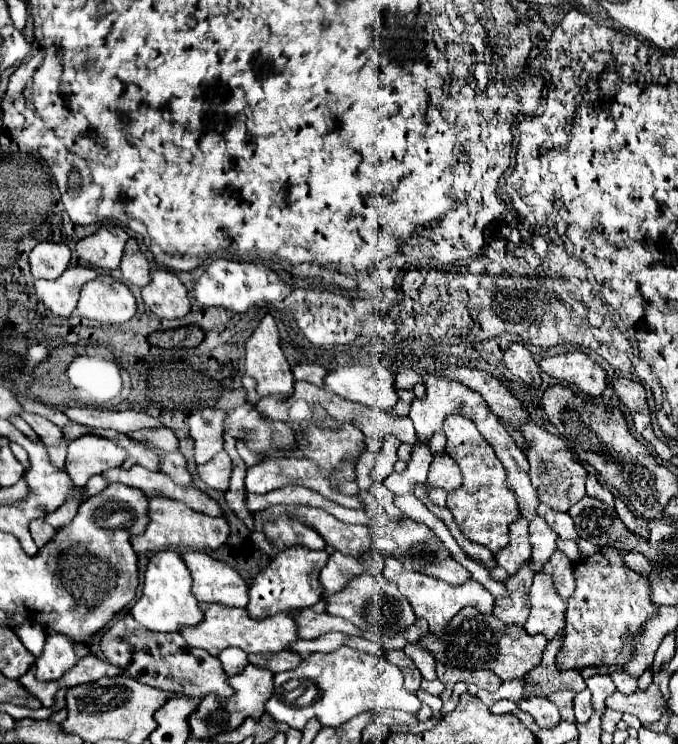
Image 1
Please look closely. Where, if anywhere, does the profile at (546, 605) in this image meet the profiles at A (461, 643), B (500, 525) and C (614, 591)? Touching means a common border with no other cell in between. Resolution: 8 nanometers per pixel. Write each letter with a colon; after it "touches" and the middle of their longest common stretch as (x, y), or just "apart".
A: touches (535, 634)
B: apart
C: touches (565, 617)

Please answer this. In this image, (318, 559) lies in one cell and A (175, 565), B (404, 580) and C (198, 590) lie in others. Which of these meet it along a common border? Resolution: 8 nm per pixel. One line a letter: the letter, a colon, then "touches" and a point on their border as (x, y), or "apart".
A: apart
B: apart
C: touches (248, 597)

